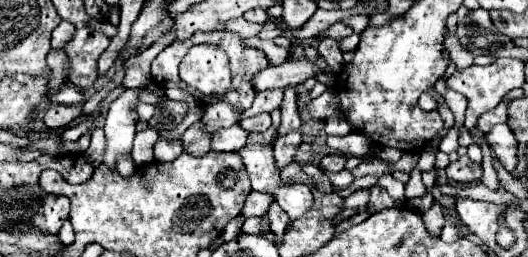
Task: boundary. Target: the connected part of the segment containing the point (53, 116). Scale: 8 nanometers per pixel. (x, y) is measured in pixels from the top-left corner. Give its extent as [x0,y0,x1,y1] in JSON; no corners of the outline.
[43,104,81,128]

